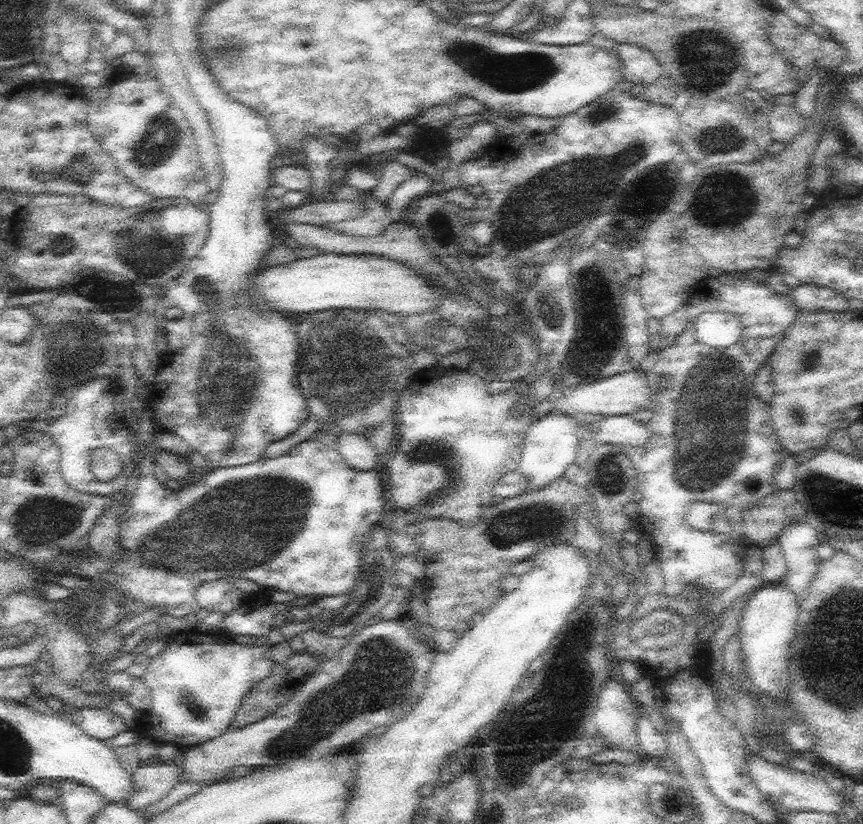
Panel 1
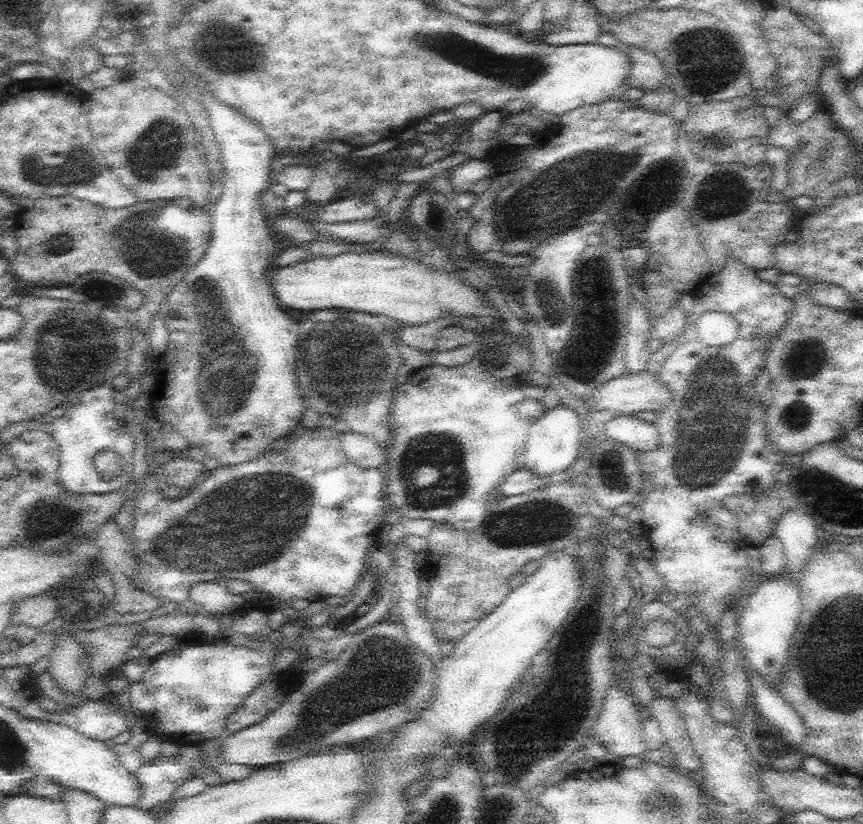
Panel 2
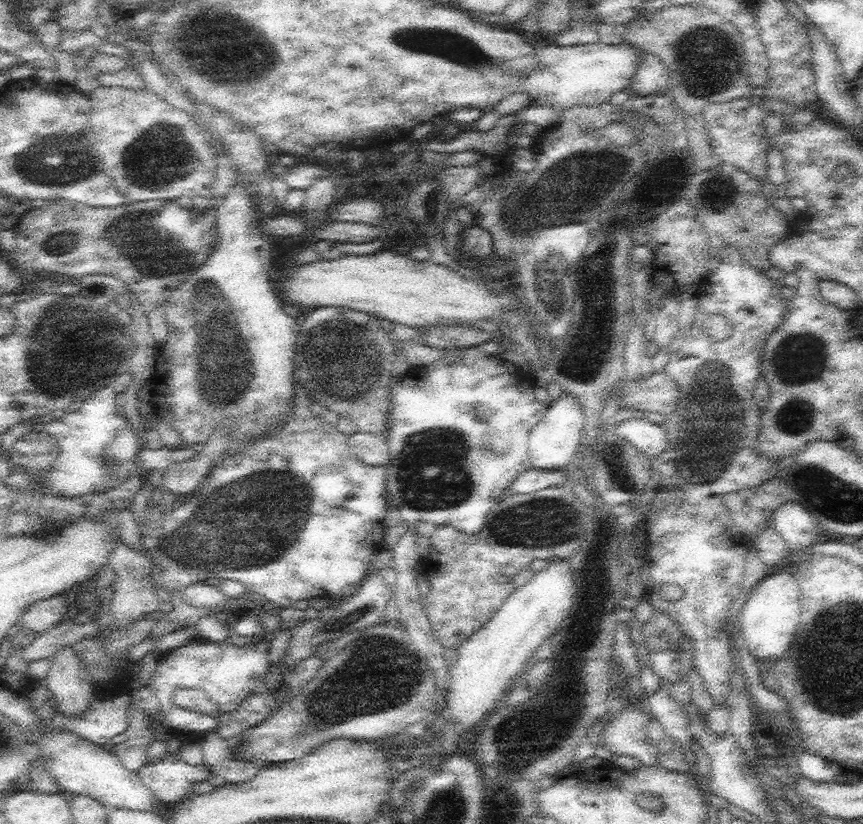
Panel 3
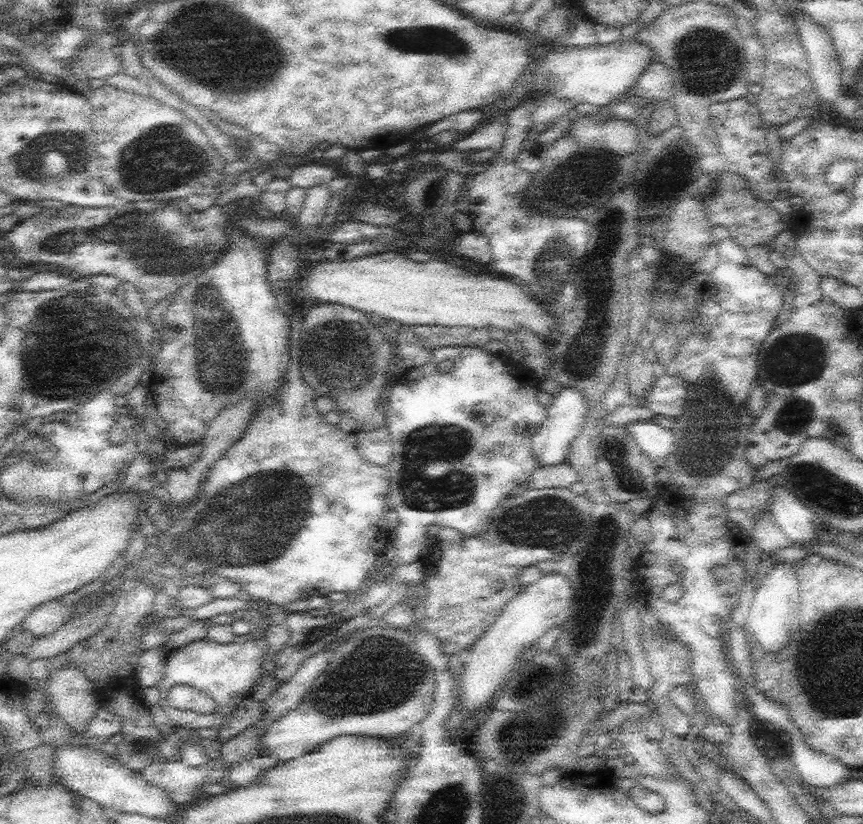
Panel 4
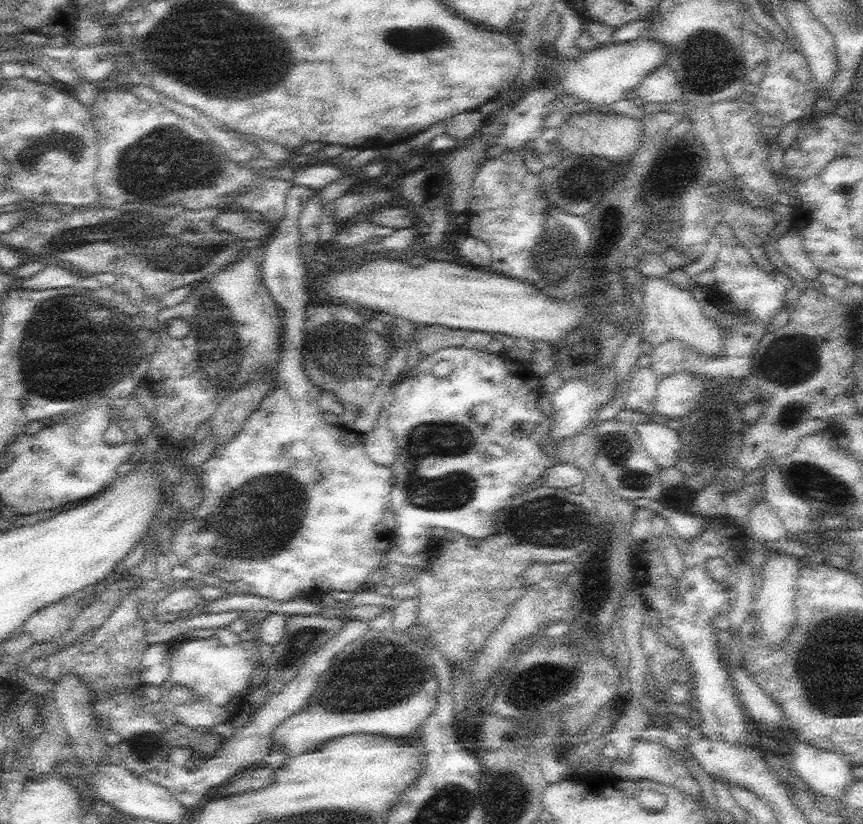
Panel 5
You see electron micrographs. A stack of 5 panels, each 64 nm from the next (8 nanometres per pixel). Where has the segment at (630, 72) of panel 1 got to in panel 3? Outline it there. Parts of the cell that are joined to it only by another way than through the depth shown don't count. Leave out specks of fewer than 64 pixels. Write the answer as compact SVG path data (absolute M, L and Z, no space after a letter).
M639 52L639 54L641 54L641 62L629 84L629 90L639 96L653 96L665 92L671 84L663 62L653 54L647 52Z

